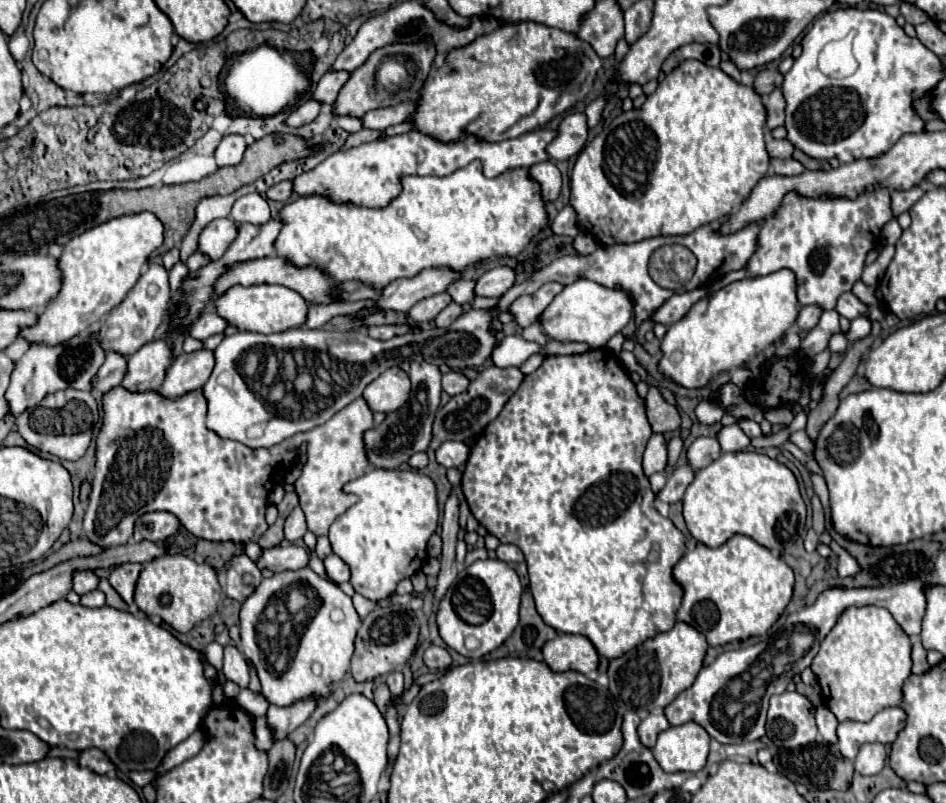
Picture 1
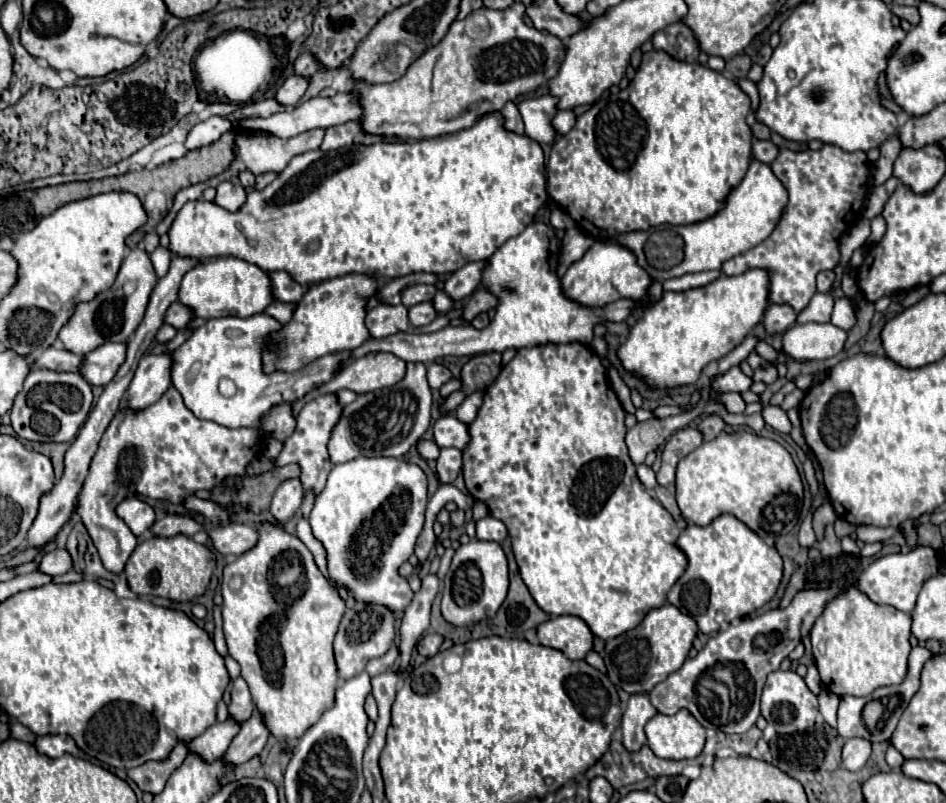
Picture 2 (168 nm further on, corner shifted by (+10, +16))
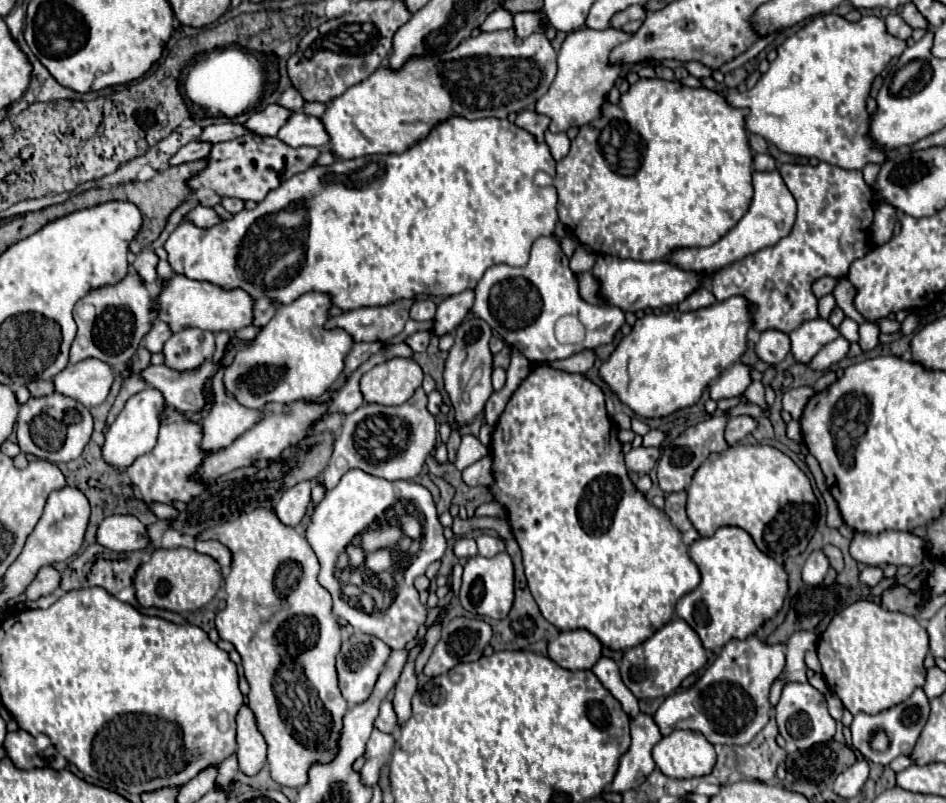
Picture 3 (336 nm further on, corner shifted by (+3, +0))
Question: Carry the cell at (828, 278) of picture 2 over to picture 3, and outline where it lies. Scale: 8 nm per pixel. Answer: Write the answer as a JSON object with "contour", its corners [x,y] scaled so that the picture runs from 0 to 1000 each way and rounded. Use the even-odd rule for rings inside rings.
{"contour":[[[873,344],[873,346],[867,346],[867,349],[863,349],[863,351],[858,354],[858,364],[860,364],[863,371],[869,371],[869,369],[873,369],[873,366],[879,366],[882,359],[884,359],[884,354],[886,354],[886,346]]]}

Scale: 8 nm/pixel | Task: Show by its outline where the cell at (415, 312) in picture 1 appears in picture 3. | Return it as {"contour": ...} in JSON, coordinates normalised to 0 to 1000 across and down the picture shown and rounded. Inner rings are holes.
{"contour":[[[448,371],[448,374],[440,374],[438,381],[433,384],[433,396],[436,399],[442,399],[442,401],[448,401],[448,399],[455,399],[461,389],[461,379],[459,374],[455,371]]]}

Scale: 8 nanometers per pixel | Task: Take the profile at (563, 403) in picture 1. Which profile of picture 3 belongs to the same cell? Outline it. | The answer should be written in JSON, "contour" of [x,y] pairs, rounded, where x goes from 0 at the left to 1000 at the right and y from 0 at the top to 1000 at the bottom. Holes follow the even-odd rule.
{"contour":[[[564,456],[562,463],[556,468],[556,473],[545,483],[541,496],[537,498],[529,523],[522,531],[516,558],[520,565],[520,593],[522,593],[522,600],[516,605],[516,610],[518,610],[520,620],[535,633],[541,665],[552,685],[552,700],[554,700],[558,732],[560,732],[573,767],[577,767],[577,772],[581,772],[581,777],[586,777],[590,785],[617,782],[617,785],[626,787],[641,807],[662,809],[662,807],[679,802],[698,780],[702,780],[704,775],[708,775],[712,770],[715,750],[740,727],[740,712],[738,712],[736,702],[729,697],[727,682],[719,672],[719,663],[712,658],[708,645],[700,635],[689,630],[666,598],[662,578],[660,578],[658,550],[653,548],[653,531],[641,516],[638,488],[632,478],[622,473],[617,466],[603,466],[596,461],[581,458],[581,456]]]}

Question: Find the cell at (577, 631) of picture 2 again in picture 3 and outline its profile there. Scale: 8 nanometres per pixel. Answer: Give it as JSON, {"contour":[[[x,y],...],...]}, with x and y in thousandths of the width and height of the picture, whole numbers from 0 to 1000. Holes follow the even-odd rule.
{"contour":[[[622,785],[592,787],[579,800],[579,819],[598,834],[624,834],[634,817],[636,802]]]}

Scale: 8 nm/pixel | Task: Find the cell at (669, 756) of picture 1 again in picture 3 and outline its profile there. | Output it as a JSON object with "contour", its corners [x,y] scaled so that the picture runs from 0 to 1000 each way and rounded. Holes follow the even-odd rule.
{"contour":[[[712,909],[702,917],[689,934],[693,954],[708,969],[746,966],[757,951],[755,929],[729,909]]]}

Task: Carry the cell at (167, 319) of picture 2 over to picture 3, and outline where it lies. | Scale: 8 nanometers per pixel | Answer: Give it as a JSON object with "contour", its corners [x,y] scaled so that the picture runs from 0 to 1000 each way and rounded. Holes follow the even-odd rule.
{"contour":[[[163,399],[163,406],[161,411],[154,416],[152,421],[152,428],[154,433],[163,441],[163,438],[169,438],[171,436],[171,428],[175,428],[175,423],[182,418],[180,413],[180,406],[178,403],[171,403],[171,399]]]}

